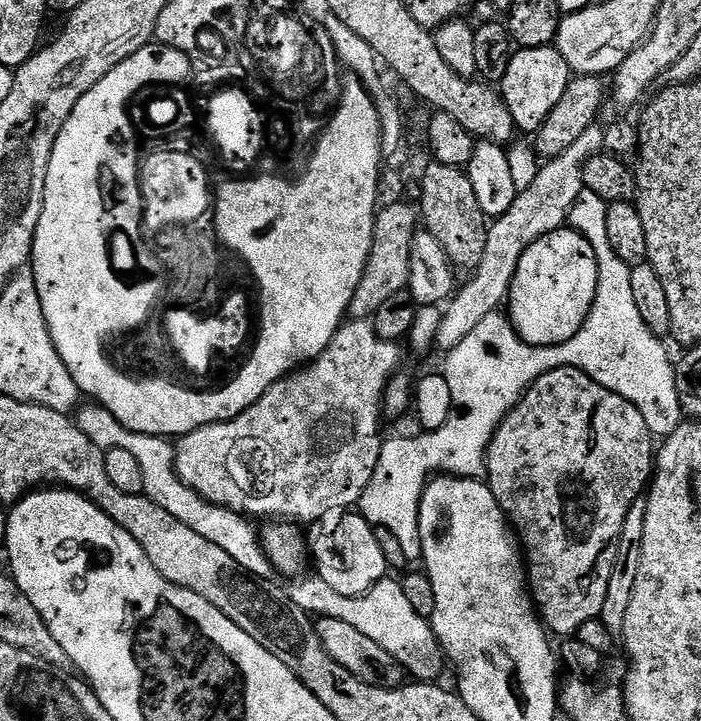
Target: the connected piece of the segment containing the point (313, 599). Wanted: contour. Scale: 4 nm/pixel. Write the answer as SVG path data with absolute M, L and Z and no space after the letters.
M312 574L309 580L300 578L290 588L290 599L306 613L315 614L320 618L341 620L354 626L370 642L378 642L386 654L390 654L404 667L409 677L420 682L436 682L446 668L446 657L436 639L436 632L431 626L429 617L418 614L409 600L403 583L399 579L385 578L380 580L363 596L344 597L336 593L323 581L322 577Z

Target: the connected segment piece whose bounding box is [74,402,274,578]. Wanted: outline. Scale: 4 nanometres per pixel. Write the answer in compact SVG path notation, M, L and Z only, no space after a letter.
M84 402L79 405L78 411L74 416L76 425L94 442L94 446L103 448L121 448L129 454L134 454L138 462L142 465L144 475L144 495L149 500L154 501L162 510L174 514L178 522L186 522L194 534L202 534L202 538L210 538L214 546L222 546L234 562L244 569L253 578L268 578L273 575L274 569L268 560L268 555L264 553L264 546L260 542L260 532L255 528L251 519L245 518L239 512L231 512L228 508L219 508L217 504L212 504L209 500L203 500L198 493L176 472L176 449L163 436L147 436L141 432L130 430L110 414L102 405L95 402Z

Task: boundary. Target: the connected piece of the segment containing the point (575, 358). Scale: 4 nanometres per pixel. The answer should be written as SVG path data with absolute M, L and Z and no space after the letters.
M583 191L578 194L578 202L572 207L572 213L568 215L568 224L577 232L581 232L594 246L594 254L598 262L598 290L594 298L594 306L586 318L586 322L570 338L561 344L554 346L534 346L527 344L514 330L512 321L507 315L499 311L490 313L458 346L454 346L448 353L448 361L442 368L442 375L446 382L450 382L450 398L452 399L452 413L446 423L433 432L421 431L420 436L408 436L405 440L385 439L380 446L378 466L374 470L374 478L366 486L366 490L360 495L358 512L373 526L382 526L390 530L395 538L398 538L403 553L409 562L421 559L420 555L420 503L422 494L429 480L437 474L445 476L466 476L480 478L485 475L486 461L488 459L488 447L503 422L505 416L515 408L516 403L523 398L529 386L542 374L559 368L577 368L586 373L594 382L606 386L614 394L626 398L646 418L646 426L652 431L653 437L663 438L669 436L672 431L685 419L684 407L680 405L678 398L678 386L676 385L676 370L673 357L668 357L664 349L665 341L655 336L642 322L642 314L638 314L638 305L634 302L634 293L630 286L630 274L632 265L627 264L618 254L614 254L614 246L610 246L610 234L606 234L606 214L609 201L598 198L598 194Z

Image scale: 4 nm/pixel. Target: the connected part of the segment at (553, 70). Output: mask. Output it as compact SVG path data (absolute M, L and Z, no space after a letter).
M553 45L517 49L510 66L498 86L501 99L506 102L511 117L519 131L534 134L539 131L550 112L560 102L572 79L572 71L566 58Z

